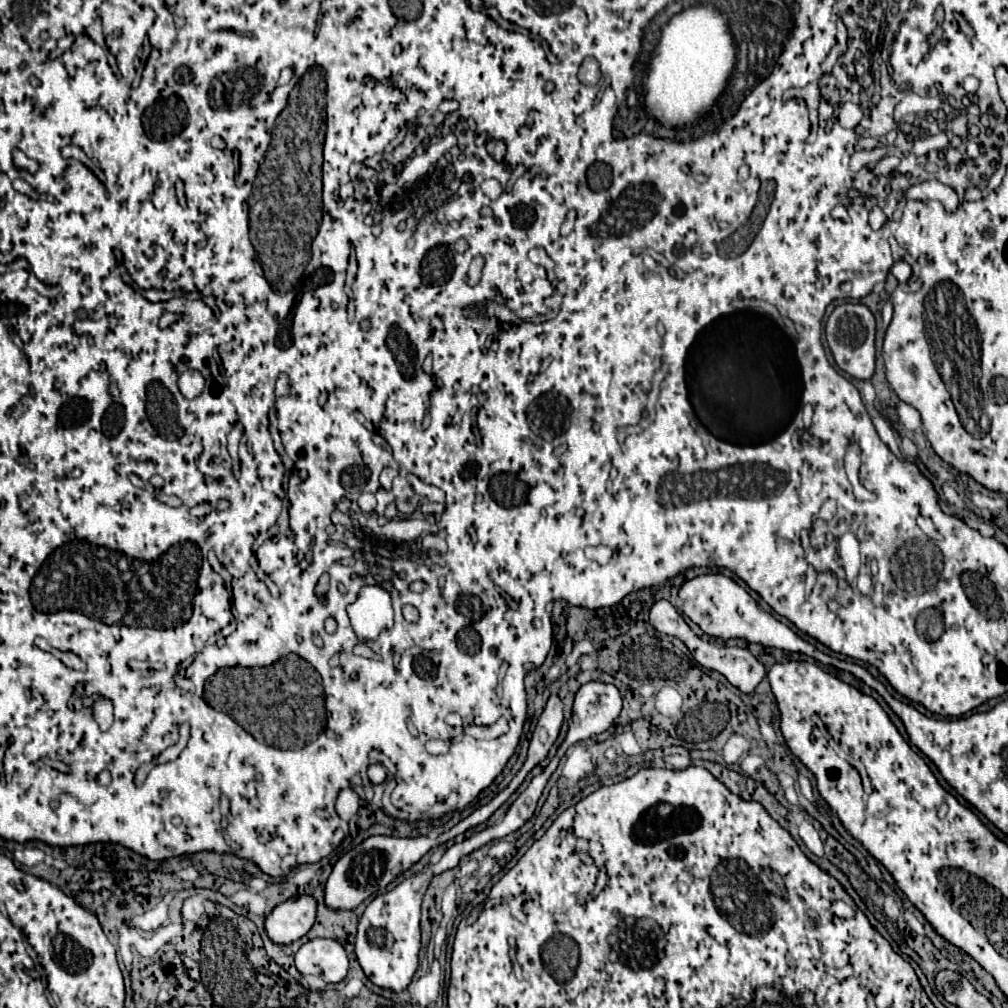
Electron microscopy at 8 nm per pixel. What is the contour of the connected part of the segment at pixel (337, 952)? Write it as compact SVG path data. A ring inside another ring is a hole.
M310 939L294 959L302 975L320 975L326 983L340 983L348 973L348 955L336 939Z

